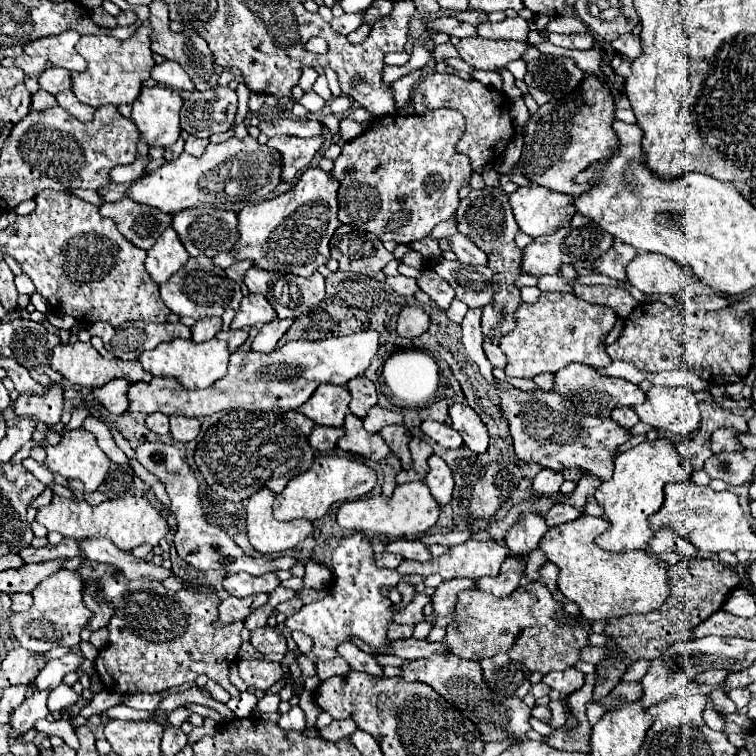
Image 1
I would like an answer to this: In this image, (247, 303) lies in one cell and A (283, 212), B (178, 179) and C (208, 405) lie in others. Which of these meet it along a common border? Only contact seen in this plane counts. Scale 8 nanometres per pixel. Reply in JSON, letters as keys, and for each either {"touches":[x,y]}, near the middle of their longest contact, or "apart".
{"A":"apart","B":"apart","C":"apart"}

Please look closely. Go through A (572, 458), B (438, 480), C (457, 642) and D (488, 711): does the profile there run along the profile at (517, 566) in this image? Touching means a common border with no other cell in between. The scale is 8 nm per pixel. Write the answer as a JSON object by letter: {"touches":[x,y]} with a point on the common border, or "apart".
{"A":"apart","B":"apart","C":{"touches":[497,595]},"D":"apart"}

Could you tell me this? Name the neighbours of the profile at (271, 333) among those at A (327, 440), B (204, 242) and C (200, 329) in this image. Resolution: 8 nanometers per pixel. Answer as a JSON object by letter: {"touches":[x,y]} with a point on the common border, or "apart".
{"A":"apart","B":"apart","C":"apart"}

